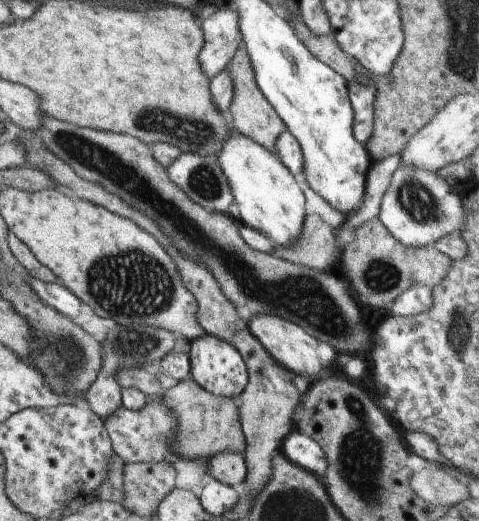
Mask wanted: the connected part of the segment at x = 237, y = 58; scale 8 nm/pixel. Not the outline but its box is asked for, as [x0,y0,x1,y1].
[226,44,286,152]

